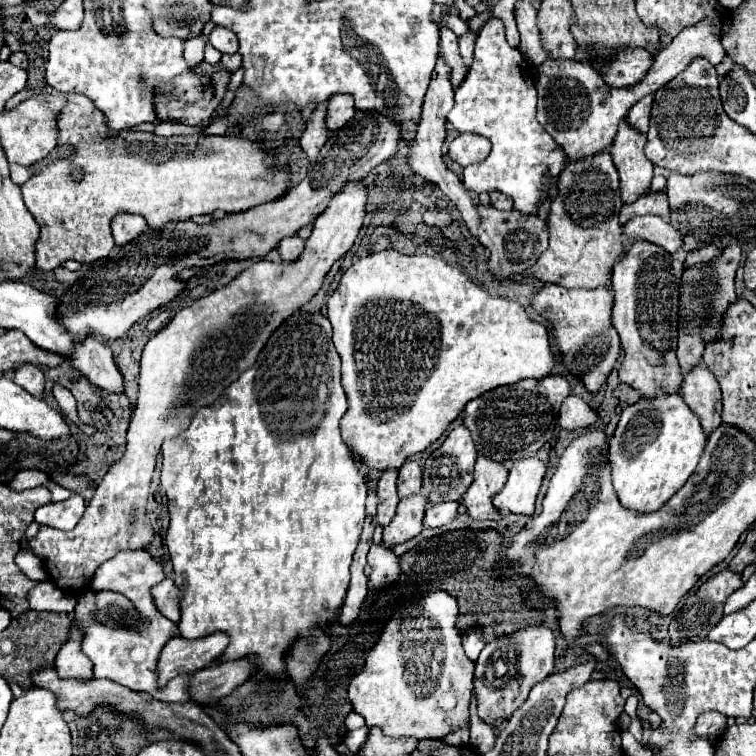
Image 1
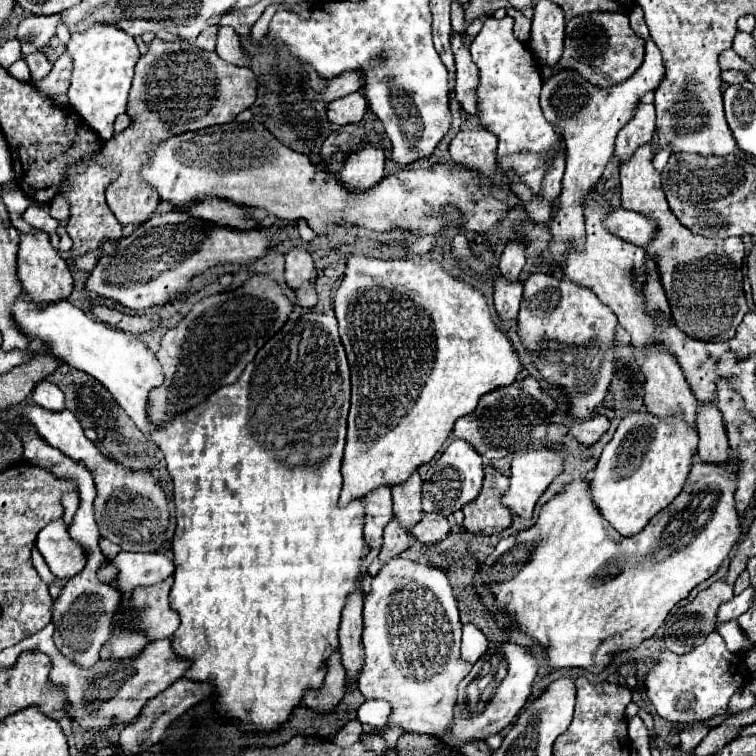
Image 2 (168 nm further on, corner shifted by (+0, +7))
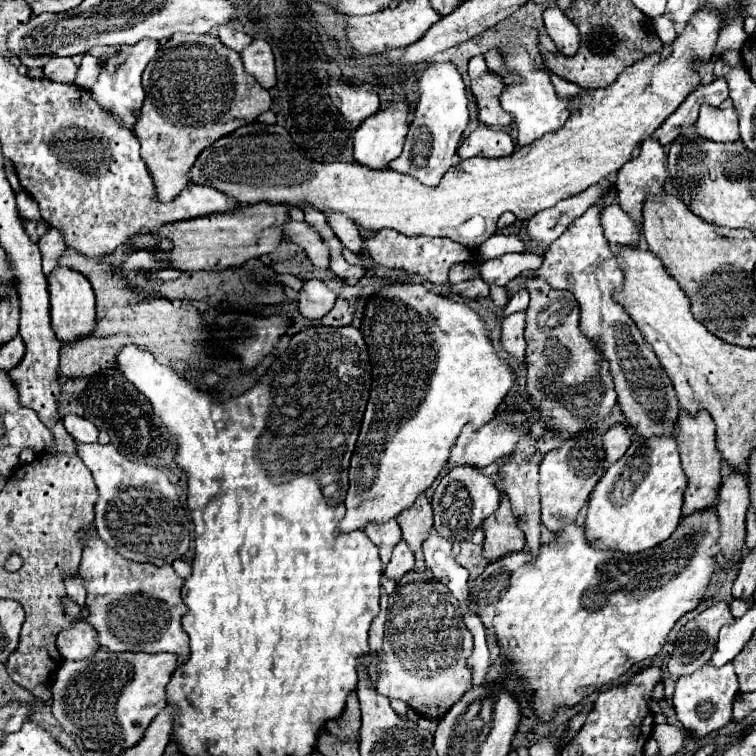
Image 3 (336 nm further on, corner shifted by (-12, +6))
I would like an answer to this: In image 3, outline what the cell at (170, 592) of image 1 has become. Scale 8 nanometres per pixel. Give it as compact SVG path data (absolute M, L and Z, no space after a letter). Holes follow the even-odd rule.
M94 527L82 529L80 537L84 539L84 551L80 561L80 575L84 575L86 585L86 607L88 607L88 623L98 633L98 643L104 649L110 651L140 651L140 653L174 653L178 657L178 663L184 663L188 659L188 635L184 633L180 619L188 613L188 607L184 607L184 601L180 597L180 589L184 585L184 579L178 577L172 569L172 565L156 567L152 563L134 563L122 559L112 547L102 543Z

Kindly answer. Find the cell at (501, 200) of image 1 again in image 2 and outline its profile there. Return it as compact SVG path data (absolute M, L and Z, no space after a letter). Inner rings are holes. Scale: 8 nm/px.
M486 128L460 130L450 142L450 158L452 162L462 164L466 168L476 168L490 180L500 180L500 174L496 172L496 158L494 158L496 144L498 138Z

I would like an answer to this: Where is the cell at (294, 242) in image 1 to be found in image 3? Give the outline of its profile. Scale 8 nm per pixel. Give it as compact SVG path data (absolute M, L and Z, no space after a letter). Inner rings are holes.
M306 281L298 293L298 309L306 319L322 319L336 303L336 293L332 293L322 281Z

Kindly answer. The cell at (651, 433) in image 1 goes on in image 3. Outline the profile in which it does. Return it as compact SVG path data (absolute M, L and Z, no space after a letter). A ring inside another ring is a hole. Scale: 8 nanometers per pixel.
M638 437L636 443L632 443L632 447L626 451L626 455L604 473L604 477L590 495L588 513L584 521L588 543L592 543L592 547L596 549L608 547L612 551L628 555L656 547L674 533L674 529L682 519L680 509L682 509L684 489L686 489L686 475L682 471L675 437L650 437L650 439Z

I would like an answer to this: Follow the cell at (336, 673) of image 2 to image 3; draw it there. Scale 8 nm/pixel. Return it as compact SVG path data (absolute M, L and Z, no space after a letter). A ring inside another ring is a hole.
M356 693L348 695L346 701L346 709L342 713L340 719L336 721L328 721L326 723L326 731L336 735L336 739L340 741L348 741L348 739L358 739L360 735L360 705L358 705L358 697Z

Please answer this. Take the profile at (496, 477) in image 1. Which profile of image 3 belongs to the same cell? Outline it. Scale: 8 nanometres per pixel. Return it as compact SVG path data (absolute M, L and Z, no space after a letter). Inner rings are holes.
M502 495L500 507L492 517L484 521L484 557L494 563L496 559L502 559L504 555L512 551L522 551L526 545L524 533L518 529L518 523L510 511L510 501L506 495Z

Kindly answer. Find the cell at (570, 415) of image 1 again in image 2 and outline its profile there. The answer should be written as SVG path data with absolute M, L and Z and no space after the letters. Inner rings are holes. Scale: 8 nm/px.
M592 414L586 420L574 420L570 424L570 434L582 444L594 444L608 430L608 426L610 426L610 422L606 416Z

